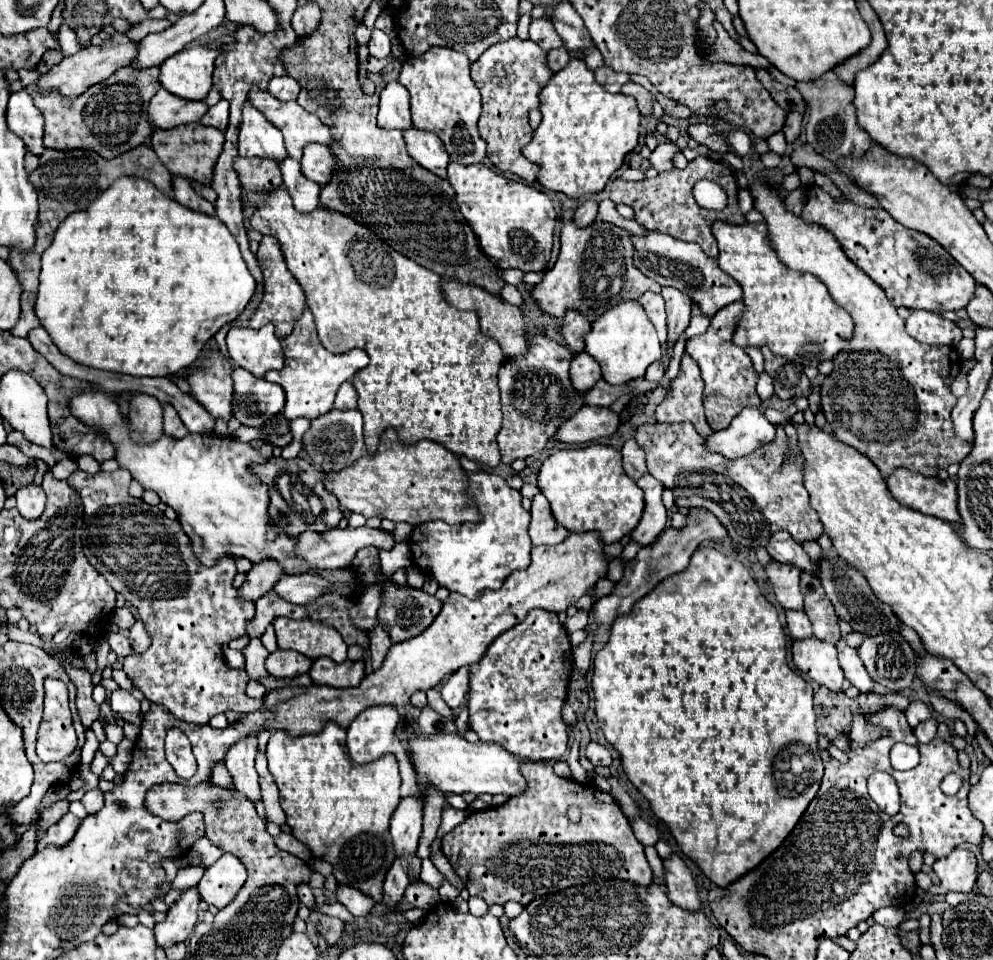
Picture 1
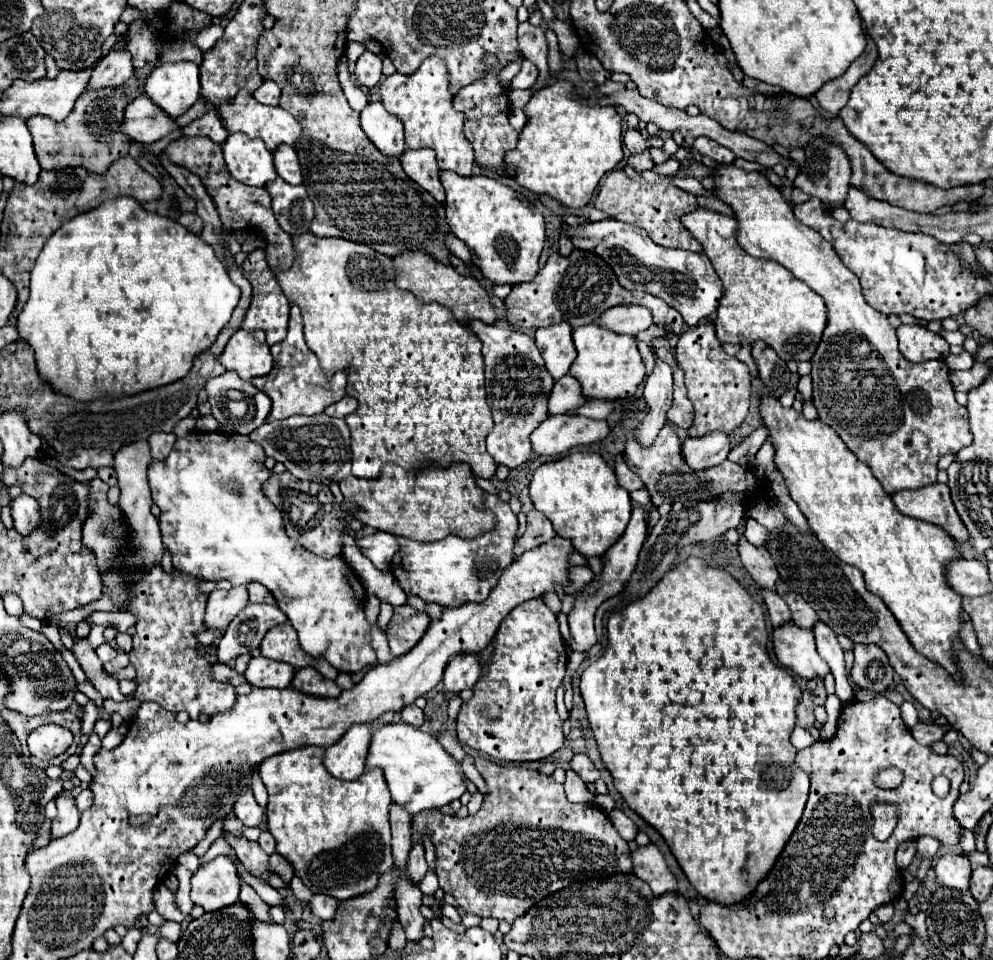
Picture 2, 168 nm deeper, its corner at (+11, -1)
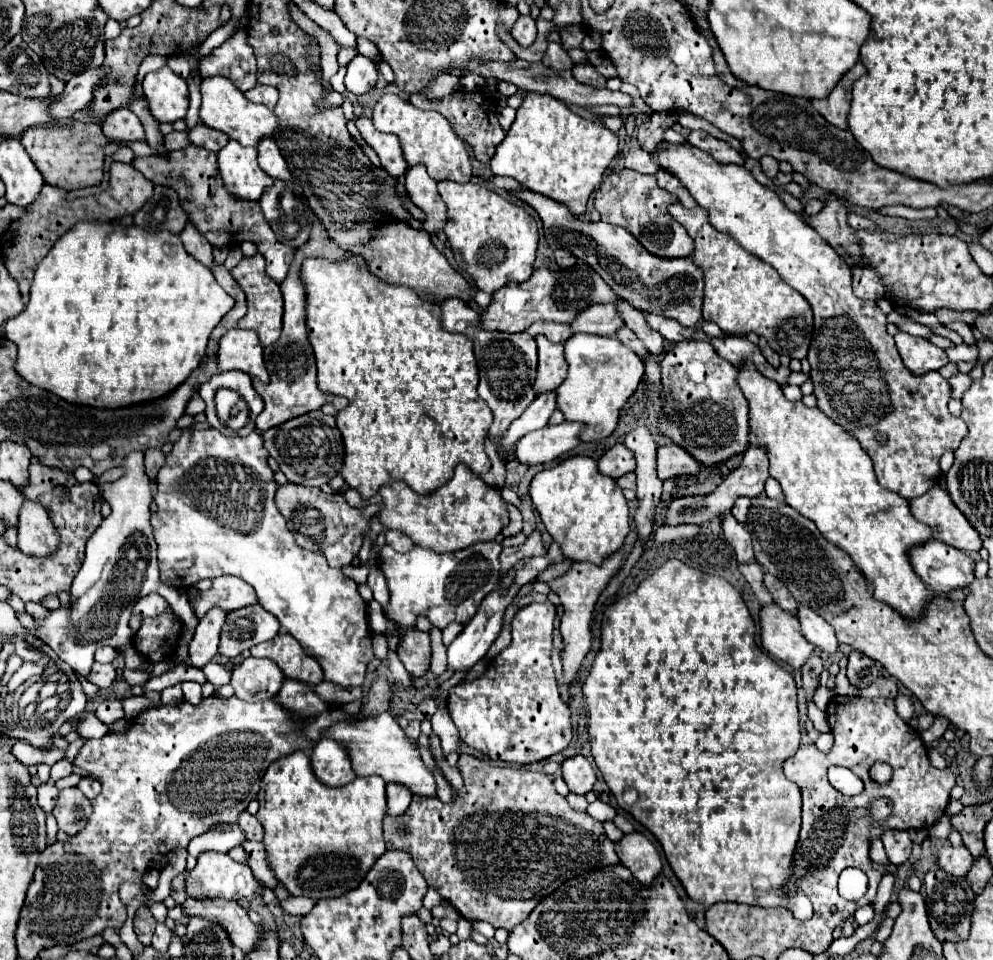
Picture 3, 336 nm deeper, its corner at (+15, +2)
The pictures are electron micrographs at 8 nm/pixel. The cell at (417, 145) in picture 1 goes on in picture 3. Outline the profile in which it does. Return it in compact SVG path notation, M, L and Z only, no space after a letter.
M415 166L407 170L405 188L411 202L425 214L423 228L429 234L437 234L439 230L443 230L447 222L447 206L437 192L437 182L427 174L425 166Z

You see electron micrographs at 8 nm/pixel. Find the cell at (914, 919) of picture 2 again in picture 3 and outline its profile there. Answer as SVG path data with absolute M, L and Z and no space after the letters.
M885 917L881 922L875 937L878 942L884 942L891 934L894 925L894 920L890 917Z

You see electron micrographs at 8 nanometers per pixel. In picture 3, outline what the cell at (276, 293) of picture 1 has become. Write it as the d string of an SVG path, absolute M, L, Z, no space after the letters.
M255 254L251 258L243 258L233 270L231 276L235 278L235 282L241 286L241 290L247 296L247 314L239 320L239 328L245 330L255 330L259 336L261 346L269 346L273 344L279 334L281 334L281 318L283 318L283 296L279 290L279 284L273 282L267 272L265 272L265 258L261 254Z

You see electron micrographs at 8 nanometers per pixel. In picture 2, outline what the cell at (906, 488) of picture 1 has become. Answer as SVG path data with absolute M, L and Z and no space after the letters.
M933 483L921 489L897 491L891 495L895 507L913 519L921 519L933 525L943 527L953 539L967 541L969 533L963 521L957 517L957 511L949 497L949 487L943 483Z

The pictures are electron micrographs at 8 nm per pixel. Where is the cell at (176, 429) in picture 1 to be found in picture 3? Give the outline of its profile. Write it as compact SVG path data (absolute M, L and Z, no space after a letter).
M147 450L145 452L145 472L147 472L147 478L151 482L155 482L157 472L163 466L163 460L165 460L163 452L157 452L157 450Z

